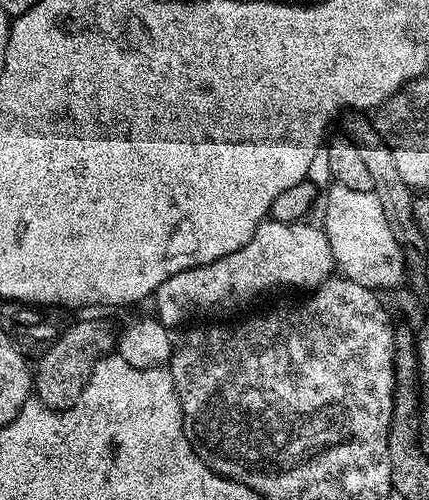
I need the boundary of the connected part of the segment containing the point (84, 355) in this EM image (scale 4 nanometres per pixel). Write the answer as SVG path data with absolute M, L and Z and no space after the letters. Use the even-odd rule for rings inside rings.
M77 322L74 326L66 325L59 340L36 359L33 376L33 394L42 407L51 410L66 410L75 405L83 388L89 383L89 377L97 359L108 355L114 349L115 338L101 322Z

